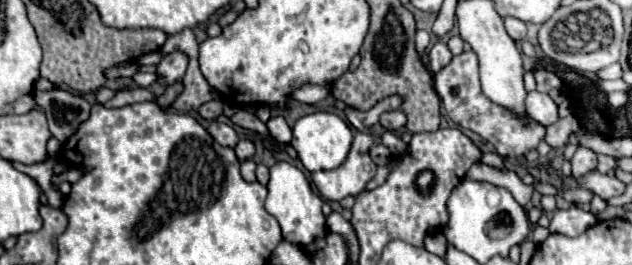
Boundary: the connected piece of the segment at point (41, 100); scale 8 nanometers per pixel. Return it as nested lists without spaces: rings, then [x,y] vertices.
[[[54,88],[50,92],[36,92],[34,98],[48,118],[52,136],[60,142],[66,142],[74,132],[78,132],[80,124],[90,118],[92,104],[80,94]]]

